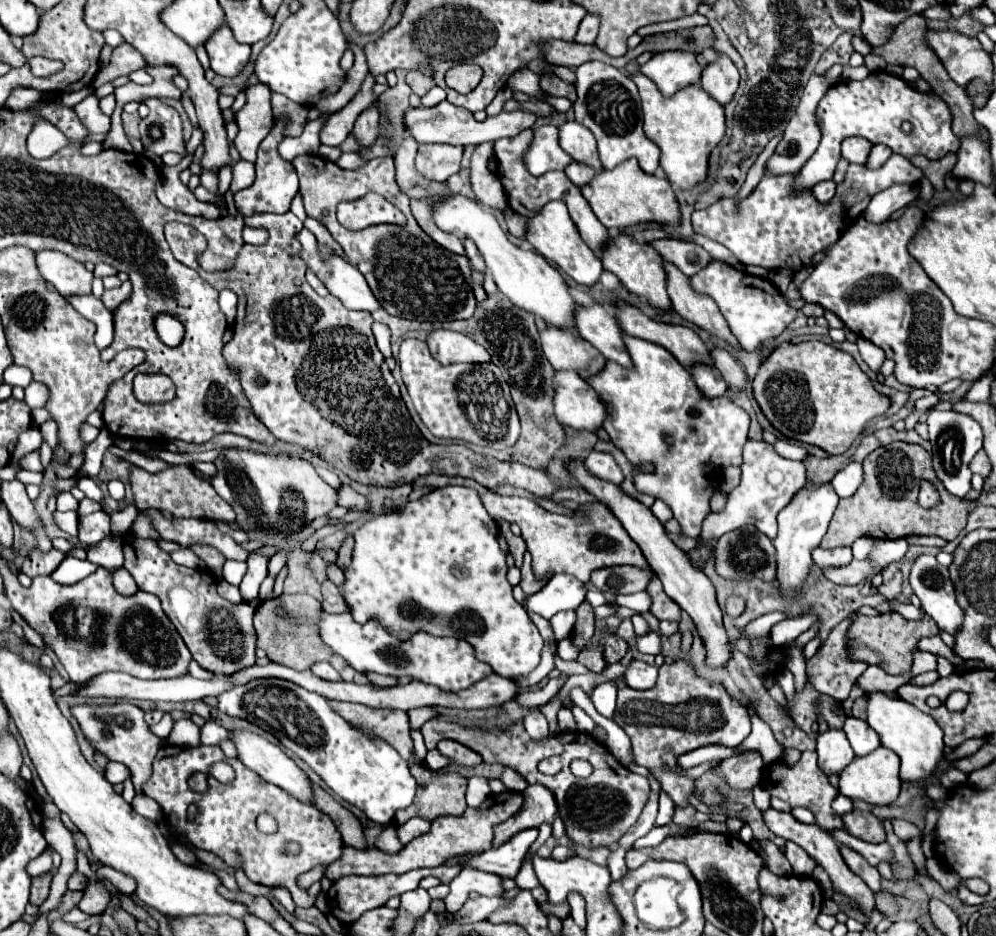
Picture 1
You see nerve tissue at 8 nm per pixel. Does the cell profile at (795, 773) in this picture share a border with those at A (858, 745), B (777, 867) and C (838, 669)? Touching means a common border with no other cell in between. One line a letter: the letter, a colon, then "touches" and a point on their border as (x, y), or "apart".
A: apart
B: apart
C: apart

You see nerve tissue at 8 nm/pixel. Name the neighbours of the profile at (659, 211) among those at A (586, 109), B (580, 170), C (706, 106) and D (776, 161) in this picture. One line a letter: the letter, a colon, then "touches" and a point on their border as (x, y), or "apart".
A: touches (627, 160)
B: touches (590, 181)
C: touches (670, 183)
D: apart

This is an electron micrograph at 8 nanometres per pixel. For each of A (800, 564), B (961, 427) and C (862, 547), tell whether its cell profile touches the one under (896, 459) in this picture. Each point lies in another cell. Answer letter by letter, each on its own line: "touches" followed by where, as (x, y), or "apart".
A: touches (829, 522)
B: touches (949, 492)
C: touches (861, 537)

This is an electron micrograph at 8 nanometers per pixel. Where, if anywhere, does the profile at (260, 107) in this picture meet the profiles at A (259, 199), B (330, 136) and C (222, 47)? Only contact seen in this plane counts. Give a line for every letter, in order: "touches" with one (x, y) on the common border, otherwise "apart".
A: touches (263, 139)
B: apart
C: apart

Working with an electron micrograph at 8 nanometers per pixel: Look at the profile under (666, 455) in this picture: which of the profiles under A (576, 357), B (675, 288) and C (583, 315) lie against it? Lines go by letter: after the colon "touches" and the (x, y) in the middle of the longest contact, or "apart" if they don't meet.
A: touches (597, 372)
B: apart
C: touches (627, 353)

